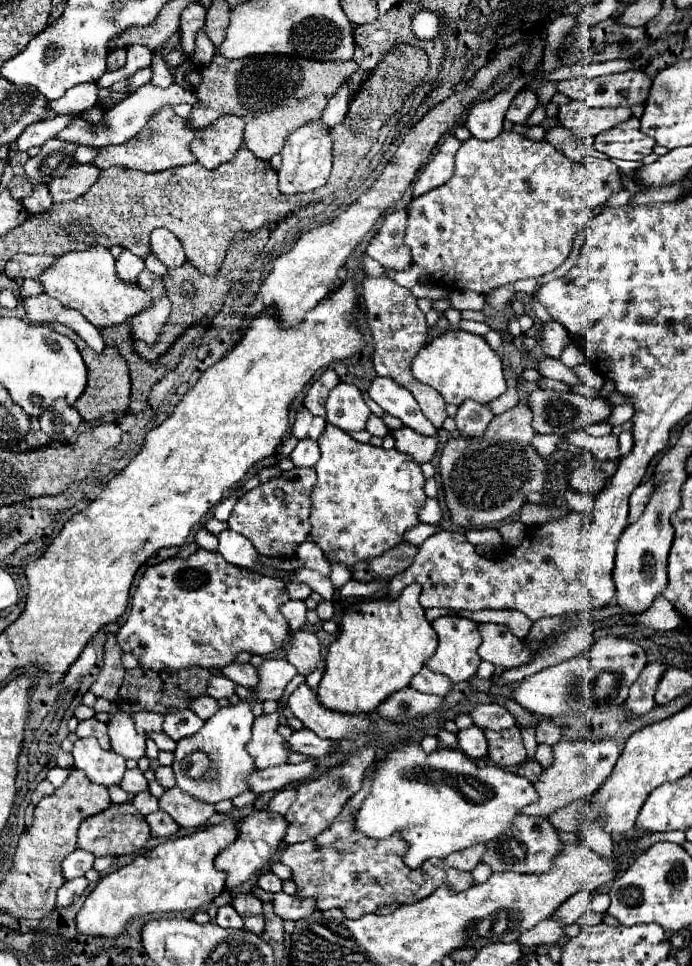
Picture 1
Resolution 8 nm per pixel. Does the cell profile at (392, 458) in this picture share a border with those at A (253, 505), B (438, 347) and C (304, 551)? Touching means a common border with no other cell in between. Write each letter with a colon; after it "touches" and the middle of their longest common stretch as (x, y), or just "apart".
A: touches (311, 500)
B: apart
C: touches (318, 544)

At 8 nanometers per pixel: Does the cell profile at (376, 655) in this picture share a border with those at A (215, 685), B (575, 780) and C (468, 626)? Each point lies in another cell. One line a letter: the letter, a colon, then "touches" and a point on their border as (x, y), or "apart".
A: apart
B: apart
C: touches (436, 641)

